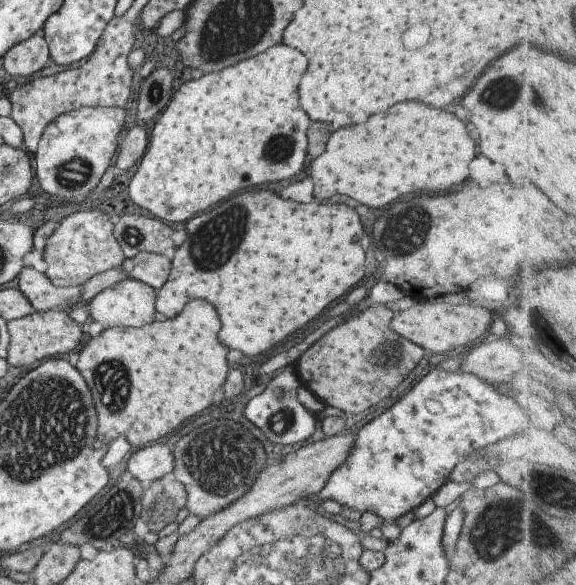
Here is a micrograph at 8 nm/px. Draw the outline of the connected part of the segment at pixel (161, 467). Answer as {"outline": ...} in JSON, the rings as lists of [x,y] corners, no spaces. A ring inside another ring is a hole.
{"outline":[[[150,444],[134,449],[121,469],[126,469],[139,485],[147,489],[154,480],[169,477],[173,468],[171,451],[164,444]]]}

